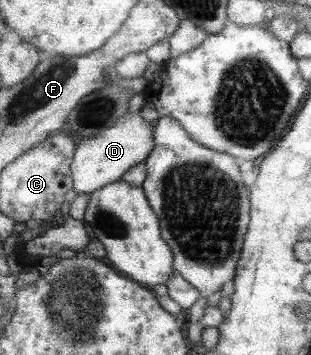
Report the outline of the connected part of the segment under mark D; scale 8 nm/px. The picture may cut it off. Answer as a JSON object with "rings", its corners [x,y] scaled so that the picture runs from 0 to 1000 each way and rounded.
{"rings":[[[447,315],[412,318],[373,355],[331,366],[305,389],[257,400],[235,439],[235,535],[251,546],[293,549],[354,515],[392,507],[428,468],[463,459],[495,423],[498,355],[498,341],[476,346]]]}

